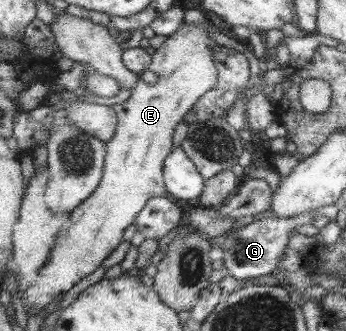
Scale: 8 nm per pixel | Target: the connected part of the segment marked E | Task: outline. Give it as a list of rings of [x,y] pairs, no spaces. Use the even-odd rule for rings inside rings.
[[[182,22],[160,47],[144,48],[150,55],[150,63],[140,72],[129,97],[113,107],[116,132],[106,142],[104,178],[89,199],[71,210],[68,223],[56,237],[49,259],[26,288],[28,301],[43,306],[60,292],[75,286],[81,278],[97,269],[122,242],[123,231],[134,222],[150,199],[170,196],[164,188],[163,166],[164,159],[171,152],[173,126],[184,120],[187,110],[199,102],[201,95],[216,86],[219,74],[215,65],[216,45],[204,27]]]

